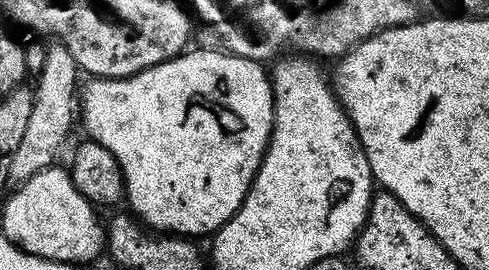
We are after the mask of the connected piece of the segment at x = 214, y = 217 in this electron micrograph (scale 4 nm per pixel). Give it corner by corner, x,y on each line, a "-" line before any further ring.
199,48
189,49
187,52
179,54
177,58
171,58
168,62
163,62
157,66
146,68
129,78
93,78
87,79
88,83
83,83
78,94
78,118
84,121
84,130
91,141
112,155
117,166
120,168
122,179
122,194
126,199
133,215
145,227
156,232
163,232
173,236
196,236
192,234
208,234
225,226
228,221
238,212
246,192
252,187
254,176
258,172
260,162
268,151
268,142
272,138
272,121
276,118
276,105
272,103
272,83
270,74
263,65
249,58
239,58
230,56
222,52
210,52

